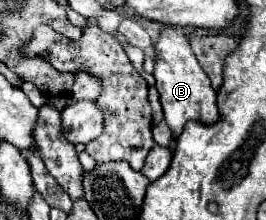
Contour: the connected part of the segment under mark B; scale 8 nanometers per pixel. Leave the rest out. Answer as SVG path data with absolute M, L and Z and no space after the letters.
M165 28L161 32L159 42L155 44L157 60L155 60L155 86L161 96L161 106L165 112L165 122L173 132L173 140L169 150L173 152L177 146L177 138L185 128L187 120L195 120L201 124L215 124L219 118L217 108L217 92L211 88L211 80L205 70L199 66L193 50L189 48L189 40L185 34L173 28Z

